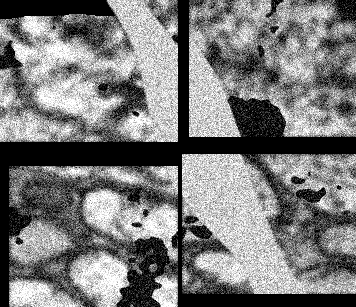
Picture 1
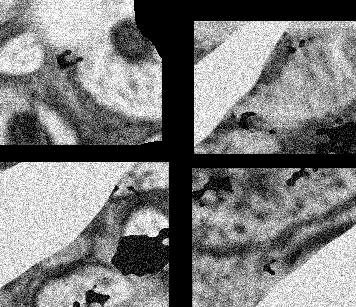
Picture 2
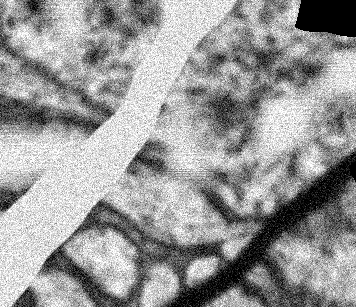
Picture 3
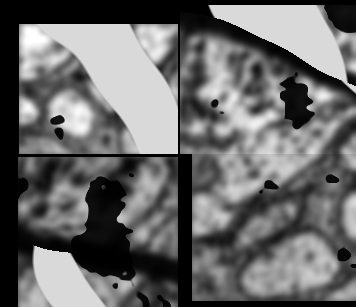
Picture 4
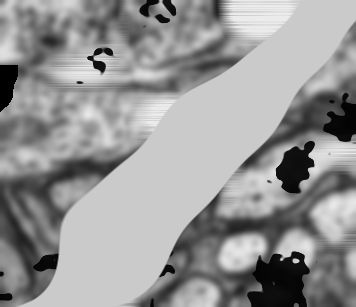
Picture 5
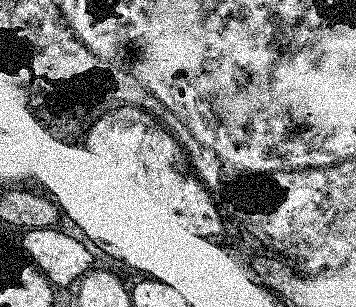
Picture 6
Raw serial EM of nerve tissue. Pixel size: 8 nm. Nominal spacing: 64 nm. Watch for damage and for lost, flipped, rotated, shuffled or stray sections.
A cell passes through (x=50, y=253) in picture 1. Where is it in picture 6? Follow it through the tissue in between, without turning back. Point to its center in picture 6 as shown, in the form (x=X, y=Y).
(x=24, y=210)

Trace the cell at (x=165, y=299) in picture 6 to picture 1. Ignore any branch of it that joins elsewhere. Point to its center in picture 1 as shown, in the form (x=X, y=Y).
(x=218, y=266)

